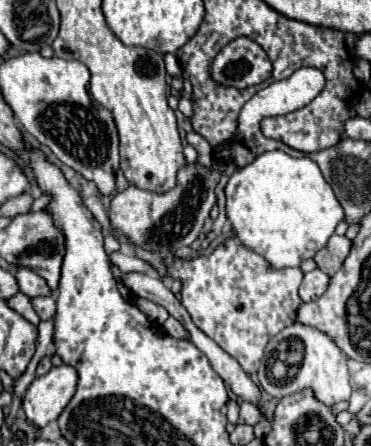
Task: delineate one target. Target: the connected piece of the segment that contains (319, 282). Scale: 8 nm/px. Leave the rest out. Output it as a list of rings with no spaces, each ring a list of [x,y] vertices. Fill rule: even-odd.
[[[314,269],[304,275],[304,281],[300,285],[300,299],[302,301],[316,301],[328,287],[330,277],[322,273],[320,269]]]

